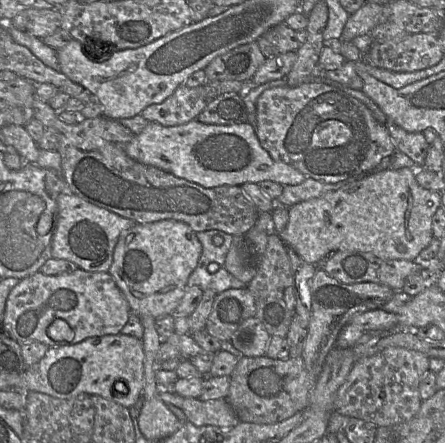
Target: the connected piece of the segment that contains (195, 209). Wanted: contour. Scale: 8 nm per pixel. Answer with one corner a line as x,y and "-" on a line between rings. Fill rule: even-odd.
38,98
34,99
33,102
33,110
34,110
34,119
40,121
45,128
49,128
54,131
57,140
58,140
58,153
61,156
61,177
66,182
70,192
79,196
83,200
94,204
100,208
104,208
110,212
118,214
122,217
129,218
135,222
135,224
147,224
152,222
157,222
160,220
173,219
177,221
181,221
186,223
191,227
195,232
207,231
207,230
221,230
233,236
244,236
246,232
252,229
258,220
260,211
256,207
256,205
250,200
250,198
243,192
240,186
230,186
223,185
217,186
213,188
205,188
199,184
194,182
179,178
174,176
173,174
156,168
154,166
145,165
140,162
137,162
130,158
125,151
127,144
133,139
134,134
122,124
120,124
117,120
113,120
104,116
98,116
92,119
85,119
77,124
69,124
63,122
59,119
56,111
49,106
48,103
40,101

